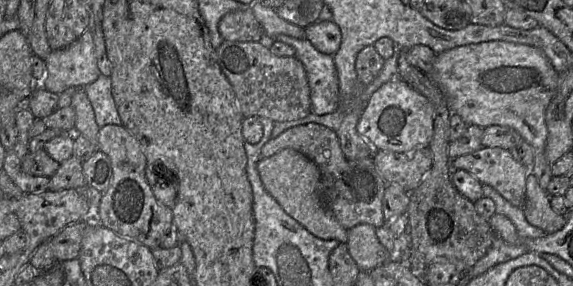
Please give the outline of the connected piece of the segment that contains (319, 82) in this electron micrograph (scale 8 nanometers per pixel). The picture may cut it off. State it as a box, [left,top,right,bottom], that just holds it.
[275,35,339,115]

